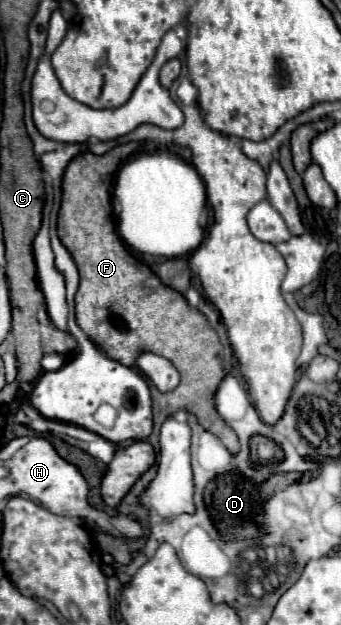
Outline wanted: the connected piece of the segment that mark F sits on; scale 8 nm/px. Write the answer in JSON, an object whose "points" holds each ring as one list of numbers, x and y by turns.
{"points":[[121,144,113,150,109,150,103,156,91,154,91,152,81,152,77,154,77,158,73,158,73,162,69,162,67,170,65,170,65,178,63,178,63,202,61,202,61,210,59,210,59,238,63,242,63,246,71,252,79,274,81,274,81,284,79,290,75,294,75,312,77,312,77,324,85,330,85,334,89,334,89,338,93,338,93,342,97,342,97,346,101,346,101,350,105,350,111,356,111,350,117,350,117,358,121,364,125,366,135,366,137,358,143,352,153,352,159,356,165,356,173,362,173,366,179,370,181,374,181,384,171,390,171,392,161,392,161,394,153,394,153,414,155,414,155,426,153,426,153,434,147,438,149,444,155,446,155,450,159,448,159,426,163,424,165,416,177,412,177,410,189,410,197,416,197,420,203,424,205,430,213,432,231,454,239,452,239,440,237,434,227,426,227,422,217,414,215,410,215,392,221,384,221,380,225,378,225,366,223,366,223,344,215,332,215,328,207,322,205,314,201,314,197,308,189,306,189,302,185,300,183,294,179,294,177,290,165,286,161,282,161,278,147,266,143,264,139,258,135,258,123,244,123,240,117,234,115,228,115,220,111,214,111,194,109,194,109,182,111,176,103,166,121,166,121,162,135,150,133,144]]}

